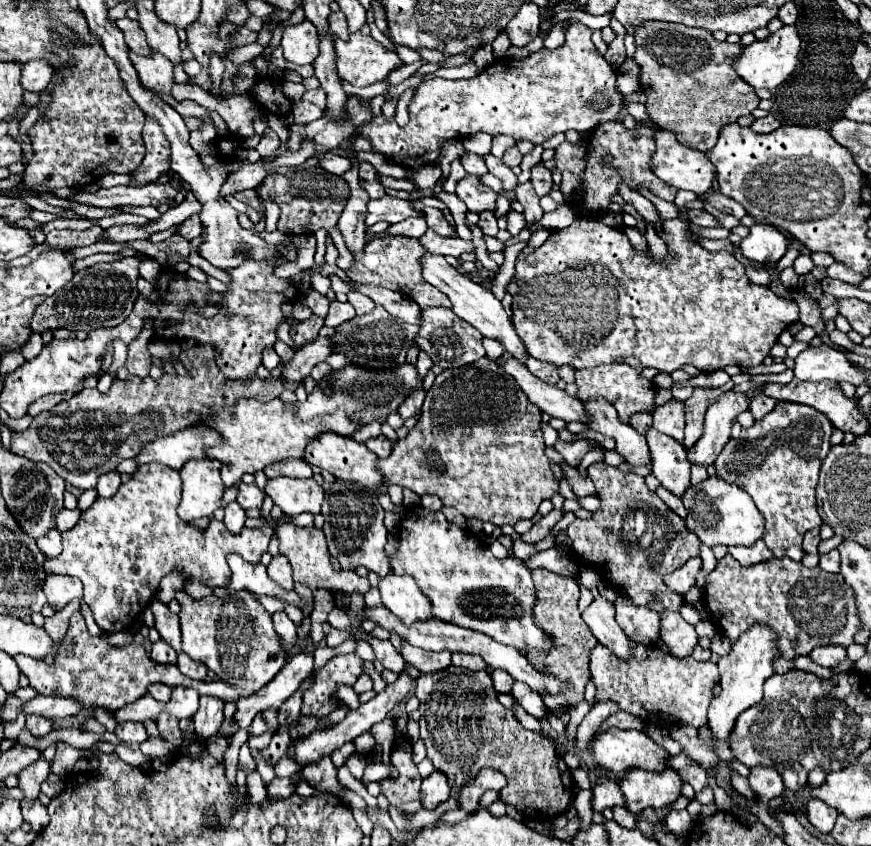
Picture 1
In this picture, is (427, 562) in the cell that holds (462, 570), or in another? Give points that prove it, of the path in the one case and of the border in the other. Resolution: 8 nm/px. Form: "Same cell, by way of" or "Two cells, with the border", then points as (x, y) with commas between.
Same cell, by way of (446, 566)

